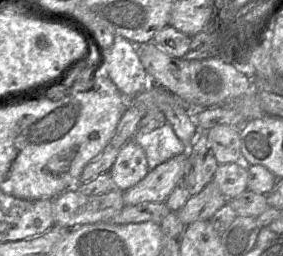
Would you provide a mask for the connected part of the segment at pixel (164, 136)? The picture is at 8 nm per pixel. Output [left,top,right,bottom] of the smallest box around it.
[132,123,188,172]

